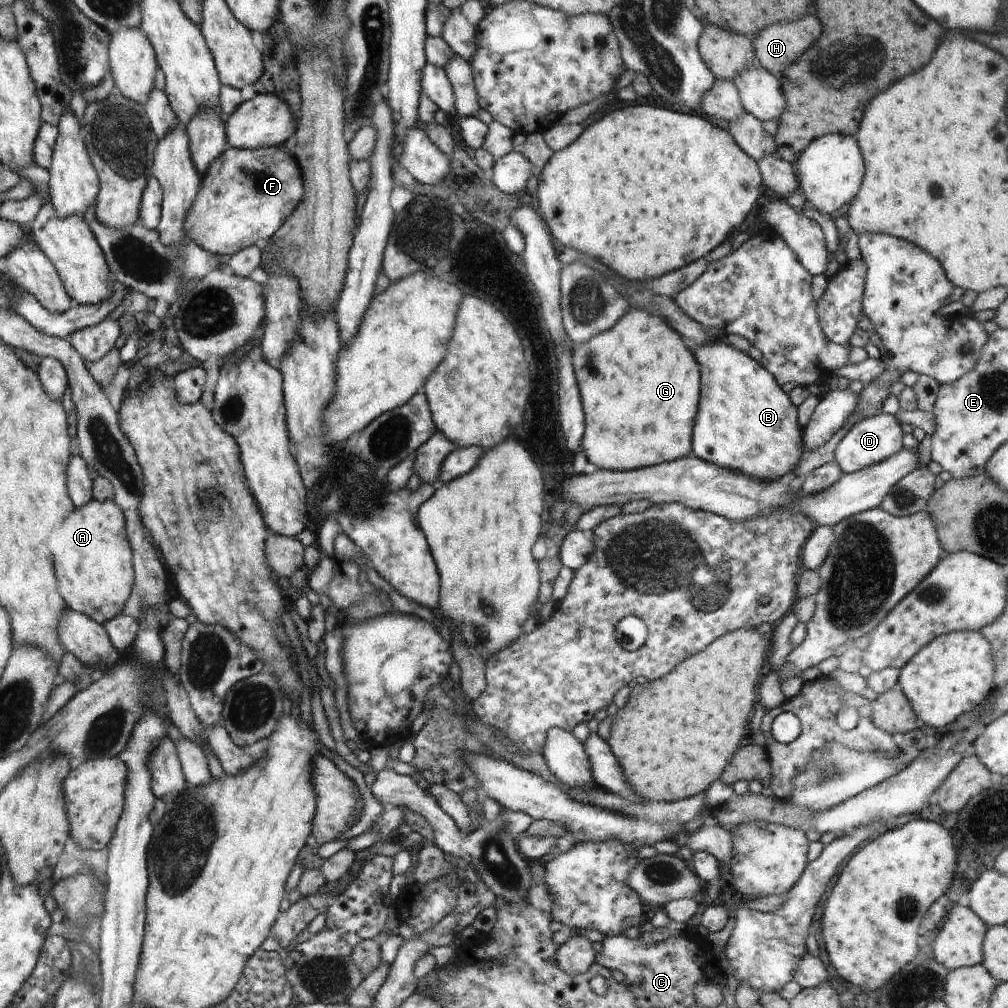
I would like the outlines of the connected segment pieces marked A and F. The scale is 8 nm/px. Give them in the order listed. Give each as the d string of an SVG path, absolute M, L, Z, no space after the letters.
M93 498L85 507L77 508L76 514L72 514L72 518L68 518L68 522L64 522L64 526L60 530L56 530L56 538L52 538L52 550L56 550L56 568L58 568L56 574L60 574L60 594L64 594L64 598L68 598L68 606L66 608L82 613L101 625L121 614L128 596L135 590L135 569L132 568L134 566L134 552L131 550L131 543L127 538L126 515L113 500L97 501Z
M286 145L257 149L228 148L204 173L203 188L188 212L185 229L189 240L210 254L232 256L249 246L268 242L295 212L305 194L299 163Z

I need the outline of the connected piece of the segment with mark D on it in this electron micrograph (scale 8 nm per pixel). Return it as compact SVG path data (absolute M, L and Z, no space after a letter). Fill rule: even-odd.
M882 412L855 423L837 445L833 460L839 464L844 474L885 461L905 447L902 444L904 433L900 426L901 423L893 414Z

